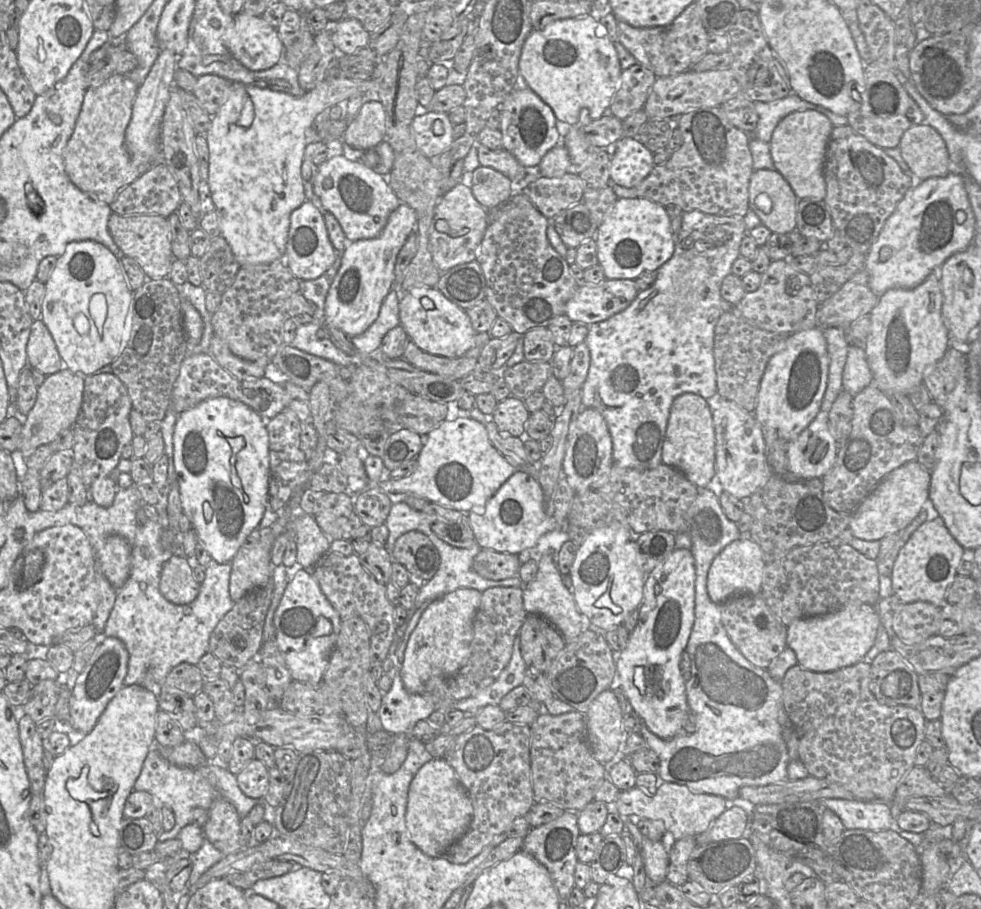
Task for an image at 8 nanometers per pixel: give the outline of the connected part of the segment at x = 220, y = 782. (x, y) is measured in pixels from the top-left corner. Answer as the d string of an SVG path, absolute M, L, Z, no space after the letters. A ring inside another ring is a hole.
M156 749L148 751L141 772L134 784L134 790L148 792L153 797L153 805L157 808L161 809L166 806L173 811L175 825L172 830L162 831L158 835L160 842L177 838L180 830L192 823L192 810L194 808L208 810L217 797L229 801L235 807L240 818L247 816L251 809L259 803L265 807L267 816L275 809L265 801L264 797L260 799L247 797L239 788L236 775L221 764L208 761L206 765L197 768L179 767L164 759Z

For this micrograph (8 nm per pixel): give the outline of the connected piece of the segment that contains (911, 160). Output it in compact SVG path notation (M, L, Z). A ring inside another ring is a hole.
M924 122L904 132L899 149L916 181L944 177L950 173L950 159L944 140Z

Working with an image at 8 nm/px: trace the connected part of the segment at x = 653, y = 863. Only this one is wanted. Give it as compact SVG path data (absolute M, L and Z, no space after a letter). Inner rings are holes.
M631 821L626 822L626 828L626 831L628 831L639 844L639 851L643 857L648 879L654 883L666 881L669 855L664 849L662 842L652 841L644 837L637 826Z

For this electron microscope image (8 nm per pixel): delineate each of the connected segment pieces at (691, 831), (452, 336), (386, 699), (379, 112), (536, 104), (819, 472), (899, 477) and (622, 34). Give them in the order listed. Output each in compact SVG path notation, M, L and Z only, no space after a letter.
M664 781L654 795L649 796L634 787L627 791L620 791L614 802L622 818L644 818L661 820L665 831L670 832L675 840L685 837L697 837L704 833L710 824L727 808L726 799L711 794L694 794L686 786Z
M414 287L401 299L400 324L423 351L447 358L465 355L475 346L476 332L466 310L448 300L437 288Z
M397 662L390 690L383 694L382 704L376 713L383 730L393 736L411 735L417 722L428 720L434 711L439 711L429 695L411 694L403 684L401 665Z
M378 100L365 102L343 135L347 145L359 150L375 149L385 139L386 115Z
M530 88L514 90L498 108L501 112L500 131L504 150L511 153L524 167L539 165L543 156L561 140L562 124L557 120L551 107Z
M820 410L814 420L792 441L787 443L786 454L789 478L805 481L823 478L833 467L838 444L829 430L829 414Z
M917 460L903 464L887 474L851 514L849 529L854 537L877 540L907 527L929 500L931 472Z
M697 1L688 5L669 25L638 28L618 21L617 28L622 45L657 78L685 72L709 52L708 34L700 19Z

